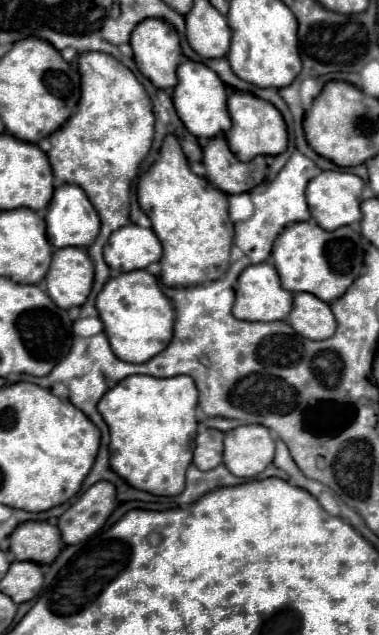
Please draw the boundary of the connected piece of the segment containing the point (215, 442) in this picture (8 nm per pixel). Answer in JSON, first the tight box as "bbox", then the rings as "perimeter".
{"bbox":[193,429,223,471],"perimeter":[[[203,429],[195,439],[193,463],[201,471],[215,469],[223,459],[223,433],[219,429]]]}

